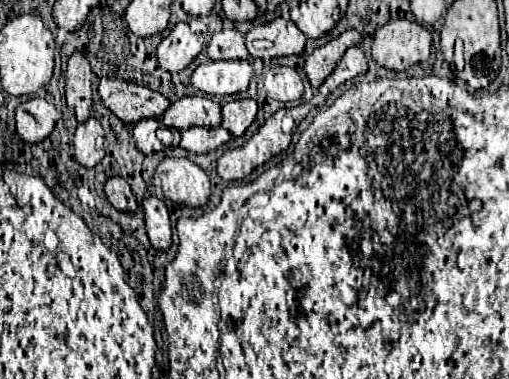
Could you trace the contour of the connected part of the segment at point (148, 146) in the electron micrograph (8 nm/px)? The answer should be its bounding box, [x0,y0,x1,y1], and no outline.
[133,119,163,155]

